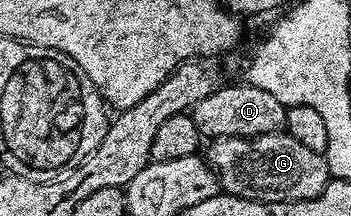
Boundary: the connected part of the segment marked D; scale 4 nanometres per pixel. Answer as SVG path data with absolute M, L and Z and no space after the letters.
M224 84L214 90L205 100L192 106L189 113L197 124L200 135L204 139L217 138L256 138L266 134L278 134L286 127L288 107L273 96L273 92L265 92L265 88L257 88L250 84L230 86Z

